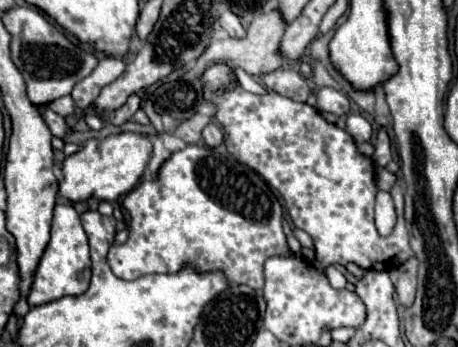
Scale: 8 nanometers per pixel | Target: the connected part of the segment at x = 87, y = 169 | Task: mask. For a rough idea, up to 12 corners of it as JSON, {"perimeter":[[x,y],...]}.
{"perimeter":[[122,131],[64,159],[58,193],[114,201],[144,175],[152,141]]}

